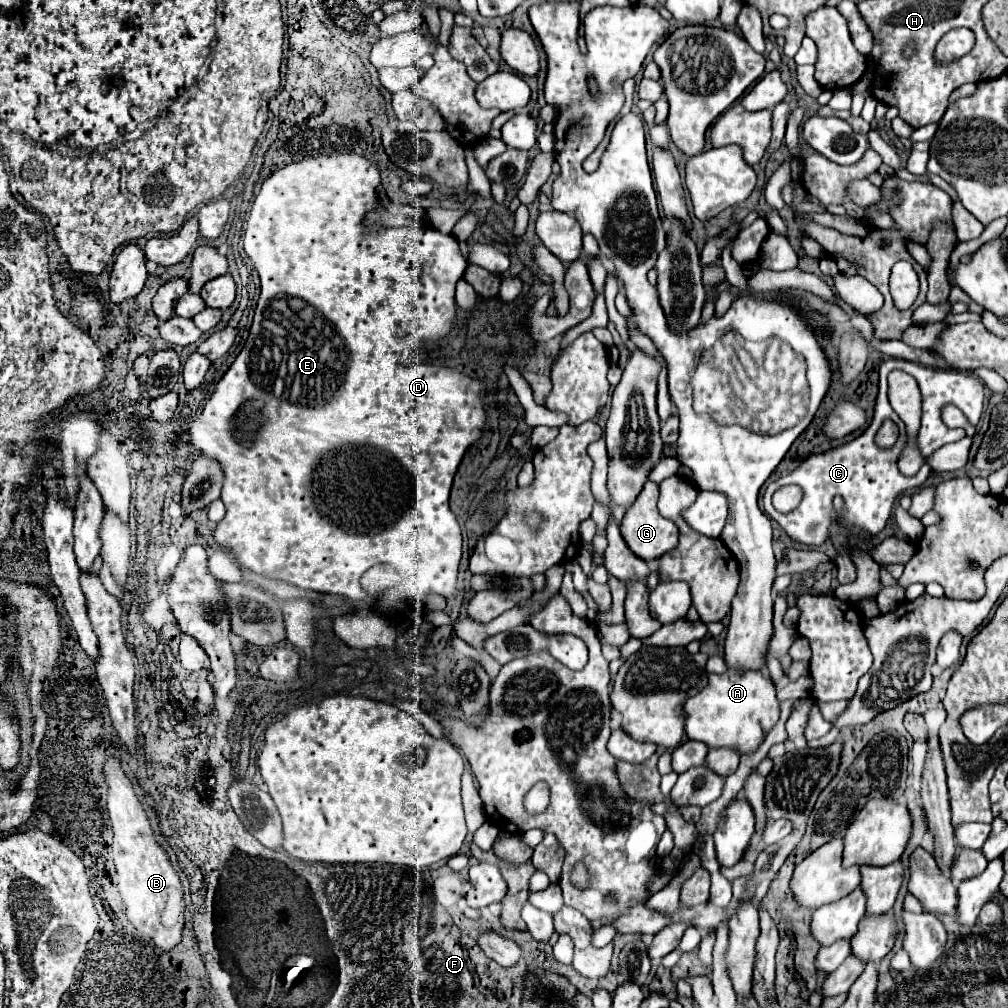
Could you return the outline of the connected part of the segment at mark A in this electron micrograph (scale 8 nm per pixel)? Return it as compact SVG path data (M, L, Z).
M727 670L723 674L711 674L709 684L693 698L683 704L685 714L685 734L689 740L697 740L707 744L709 748L735 748L739 754L753 754L757 746L763 742L765 734L779 720L779 700L775 686L769 674L763 672L737 672Z

